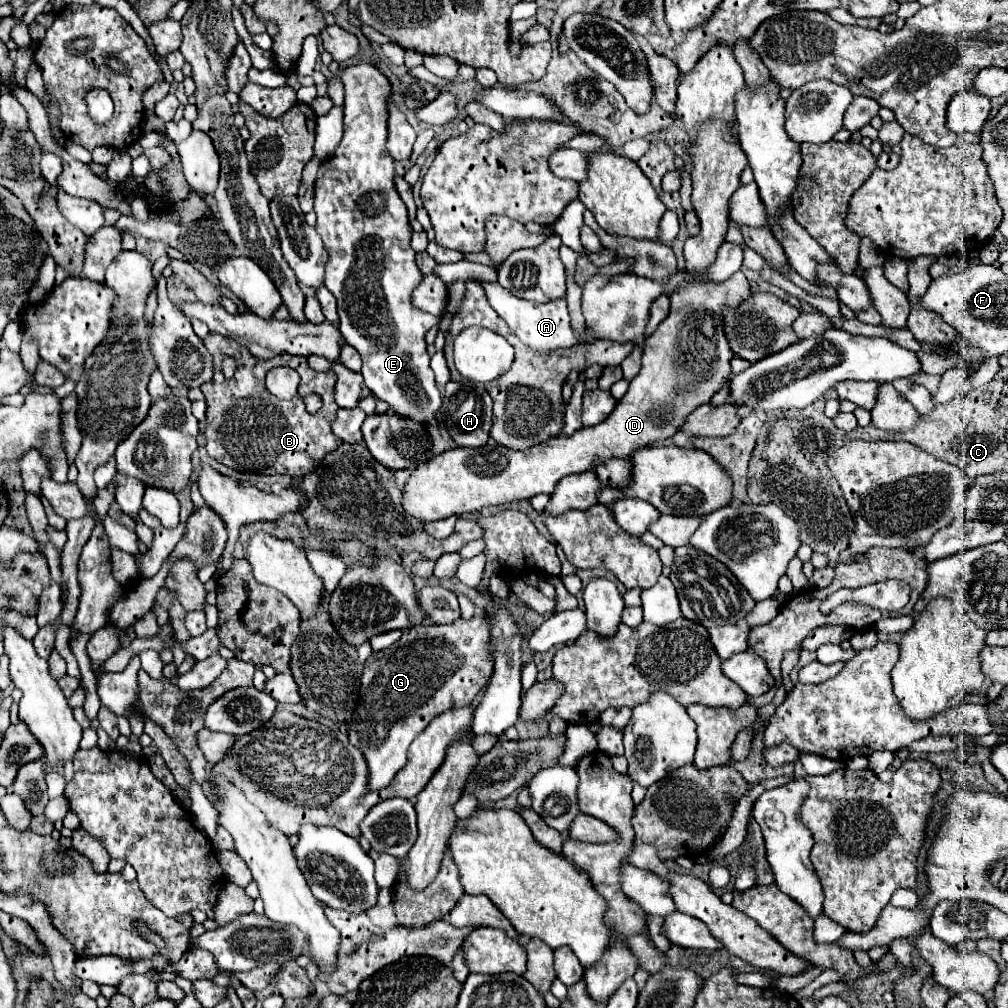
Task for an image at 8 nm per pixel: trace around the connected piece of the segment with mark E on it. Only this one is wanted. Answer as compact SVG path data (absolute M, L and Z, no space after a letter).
M364 62L342 70L340 80L346 90L344 136L336 146L332 158L320 164L314 182L314 212L318 216L316 232L320 234L328 252L324 286L338 300L338 328L344 340L362 356L364 384L374 392L374 396L386 400L396 414L426 424L430 418L436 416L442 404L424 340L426 332L438 322L438 318L420 312L410 304L410 294L418 286L422 274L416 268L414 252L410 248L412 228L408 224L408 212L394 184L394 160L386 150L390 82L378 68Z

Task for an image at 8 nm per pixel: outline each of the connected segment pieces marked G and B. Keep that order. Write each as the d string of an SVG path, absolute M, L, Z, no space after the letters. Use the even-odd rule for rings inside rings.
M474 616L470 620L456 620L444 626L414 626L402 634L390 648L372 652L364 662L360 702L348 724L348 740L352 746L362 750L368 764L368 790L382 790L392 782L398 770L408 762L408 748L414 738L430 724L436 714L444 710L464 708L474 696L488 684L494 666L494 640L492 624L488 618Z
M208 334L204 338L204 346L214 358L214 378L212 382L200 386L206 398L206 450L212 458L230 466L238 472L254 472L254 474L288 474L292 478L302 478L312 472L324 454L332 452L340 446L340 438L336 438L330 430L332 418L336 418L336 402L334 402L334 382L336 376L332 372L316 372L308 366L304 356L278 354L270 360L260 360L252 356L242 344L232 338L224 338L222 334ZM222 356L234 356L238 362L238 370L234 378L224 378L220 372ZM276 364L288 364L290 368L300 372L298 394L292 400L278 400L264 386L266 372ZM302 394L320 394L324 406L316 414L306 414Z

